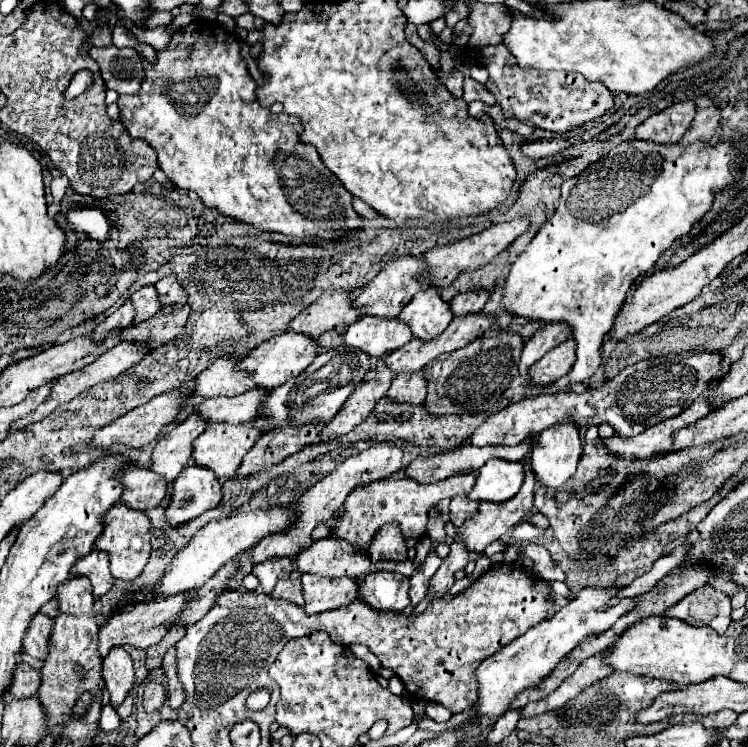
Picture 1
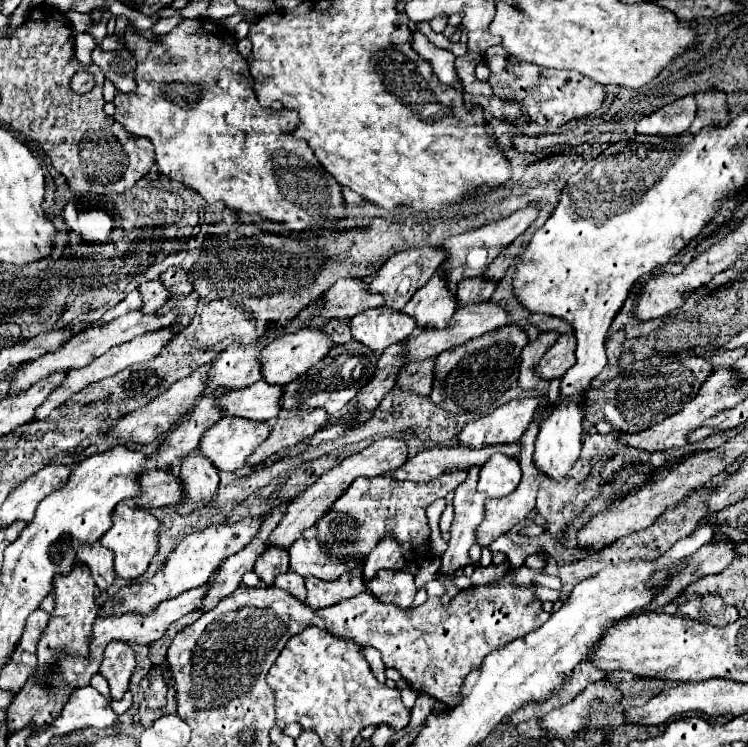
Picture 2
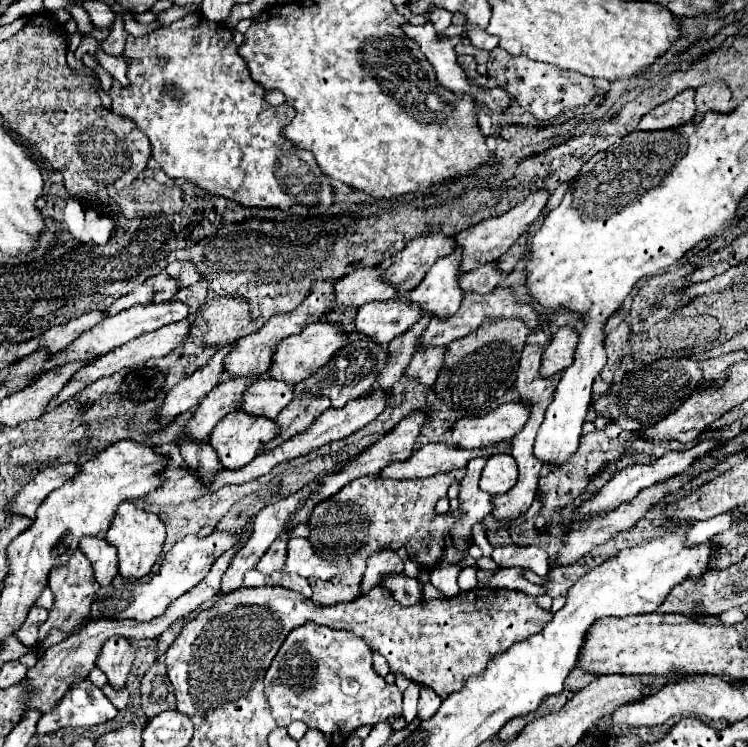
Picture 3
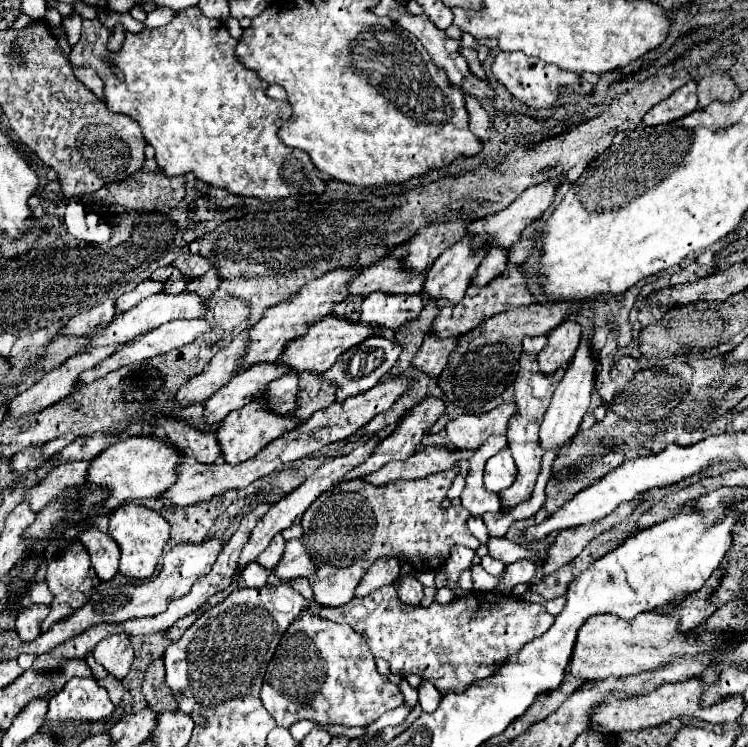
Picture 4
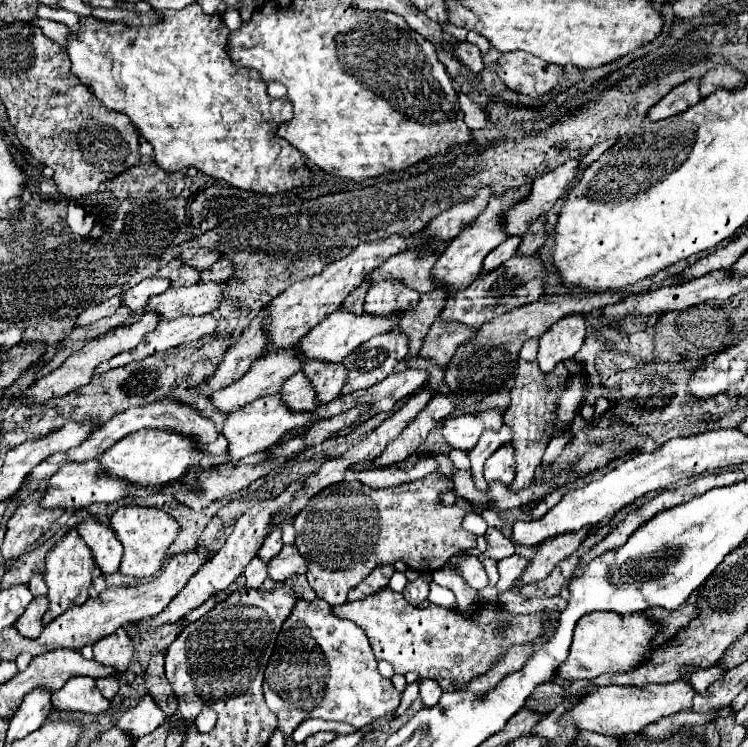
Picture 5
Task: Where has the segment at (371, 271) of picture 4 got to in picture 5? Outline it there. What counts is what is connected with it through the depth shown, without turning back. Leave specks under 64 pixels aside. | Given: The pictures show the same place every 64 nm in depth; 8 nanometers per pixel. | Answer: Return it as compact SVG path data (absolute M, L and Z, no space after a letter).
M408 248L392 258L388 258L380 268L376 268L368 278L374 282L386 278L400 278L410 288L416 288L420 294L434 288L436 278L432 276L432 268L442 252L432 252L432 256L420 258L420 248Z

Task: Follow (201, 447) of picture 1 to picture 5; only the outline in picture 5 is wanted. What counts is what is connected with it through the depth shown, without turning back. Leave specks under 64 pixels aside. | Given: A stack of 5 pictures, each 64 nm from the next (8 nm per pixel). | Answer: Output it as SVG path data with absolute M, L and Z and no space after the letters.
M278 394L276 396L256 398L252 404L246 404L244 408L238 408L236 412L230 412L228 420L226 420L224 428L222 428L222 434L228 438L230 460L236 462L240 458L246 458L248 454L256 454L260 450L270 448L284 434L306 426L310 420L316 422L318 416L314 416L312 412L294 412L294 410L290 410L286 404L282 404L282 400L280 400Z

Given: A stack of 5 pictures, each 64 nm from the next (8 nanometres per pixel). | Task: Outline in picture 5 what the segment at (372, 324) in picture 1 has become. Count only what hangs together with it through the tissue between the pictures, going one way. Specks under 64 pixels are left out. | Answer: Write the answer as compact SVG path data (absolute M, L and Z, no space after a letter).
M382 280L380 284L370 286L364 302L364 312L368 314L392 314L410 310L418 304L420 294L406 284L400 284L400 280Z

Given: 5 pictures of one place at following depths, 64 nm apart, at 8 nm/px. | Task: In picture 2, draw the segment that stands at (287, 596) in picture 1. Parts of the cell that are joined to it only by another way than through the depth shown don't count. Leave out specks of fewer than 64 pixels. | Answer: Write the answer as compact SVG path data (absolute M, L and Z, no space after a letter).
M286 572L284 576L278 576L278 578L274 580L274 586L280 586L282 590L290 592L292 596L296 596L296 598L300 598L300 600L306 598L304 578L300 578L300 576L294 574L294 572Z

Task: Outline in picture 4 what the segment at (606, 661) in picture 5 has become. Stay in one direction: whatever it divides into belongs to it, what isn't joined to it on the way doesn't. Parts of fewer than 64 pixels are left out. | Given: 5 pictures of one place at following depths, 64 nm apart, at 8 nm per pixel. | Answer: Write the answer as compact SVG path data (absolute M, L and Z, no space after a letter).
M642 612L632 620L624 620L612 614L590 616L576 636L576 648L572 660L568 662L568 672L564 676L580 676L584 680L598 680L608 676L630 676L646 670L656 670L662 664L672 662L682 654L698 654L712 650L720 644L722 634L706 632L700 638L676 630L676 616L662 616L656 612Z

